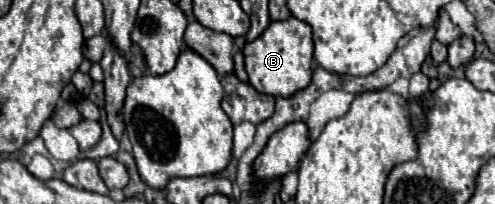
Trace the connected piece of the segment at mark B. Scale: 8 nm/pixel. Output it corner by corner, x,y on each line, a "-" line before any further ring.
293,16
283,22
271,22
269,28
255,42
247,42
243,46
245,68
249,74
251,86
261,94
283,96
283,98
295,96
299,90
311,84
313,50
315,50
315,44
313,44
309,24

